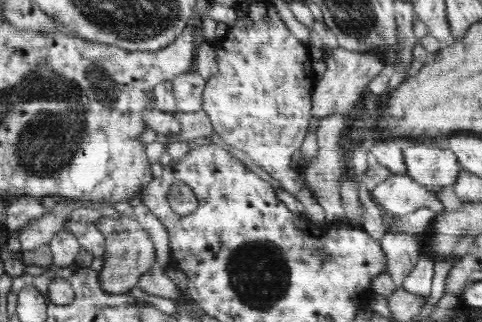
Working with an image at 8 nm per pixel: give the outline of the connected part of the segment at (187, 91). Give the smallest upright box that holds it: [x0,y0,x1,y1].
[173,67,204,113]

